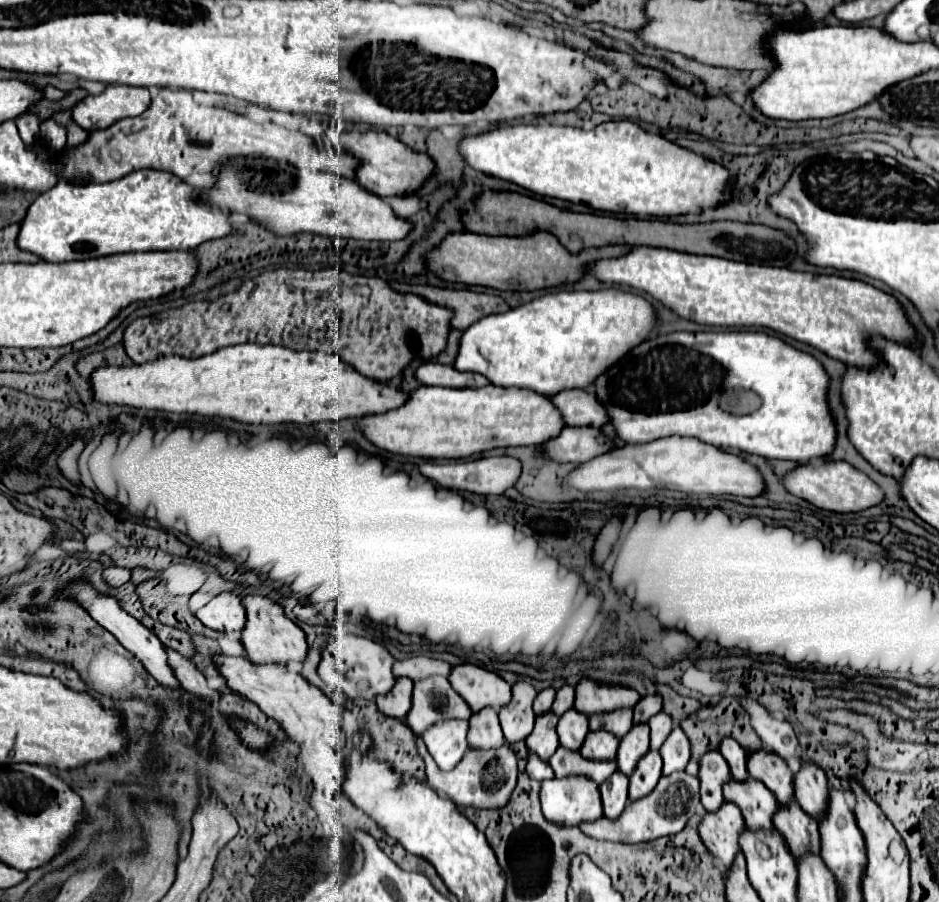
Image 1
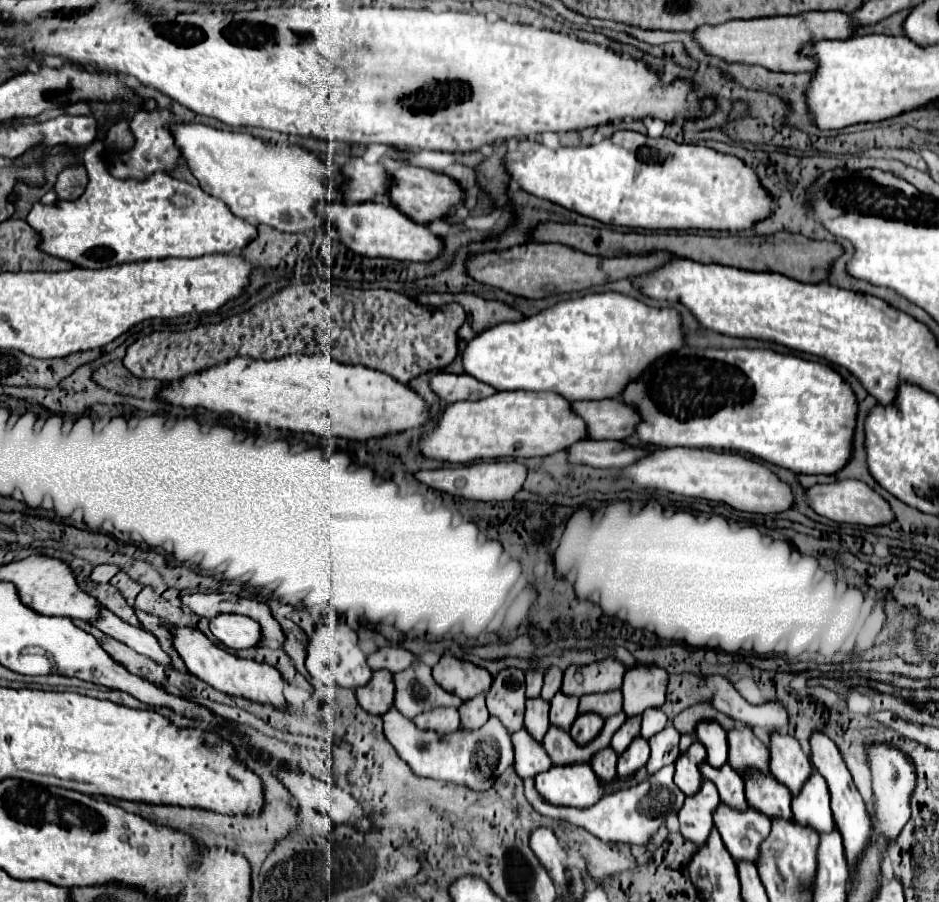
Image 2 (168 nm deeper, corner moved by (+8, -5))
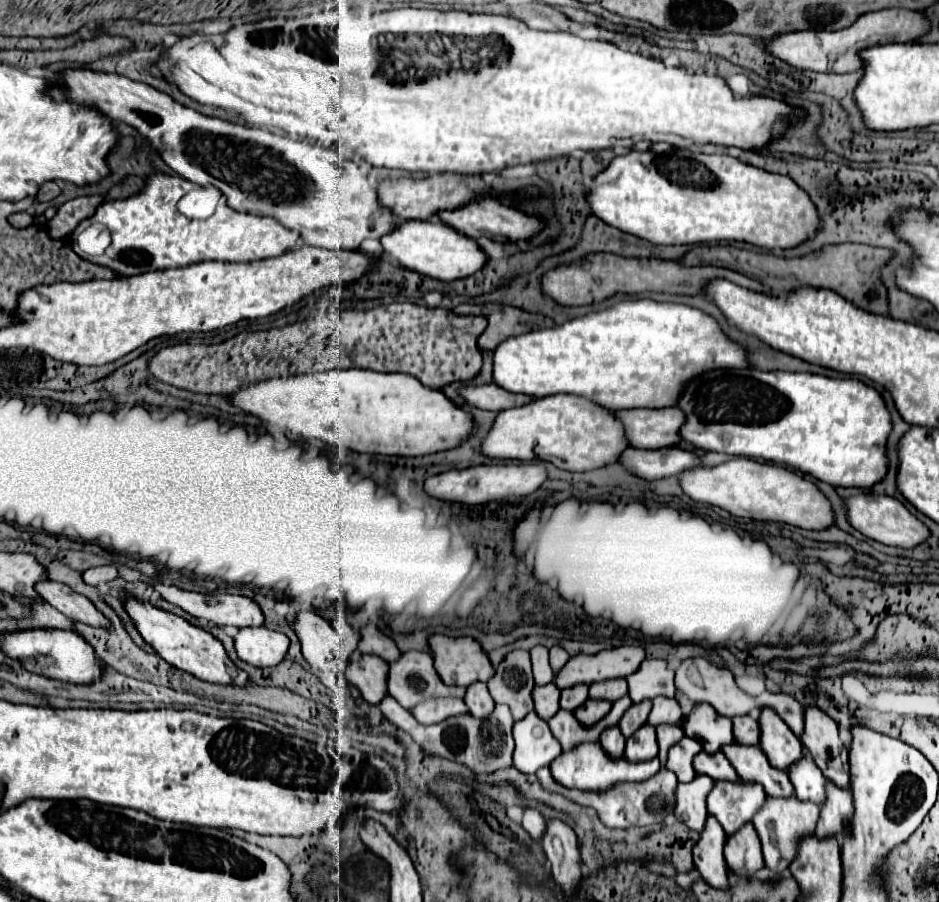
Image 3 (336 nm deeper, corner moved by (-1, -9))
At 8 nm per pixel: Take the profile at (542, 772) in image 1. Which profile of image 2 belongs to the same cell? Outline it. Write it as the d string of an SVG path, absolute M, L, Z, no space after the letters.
M519 729L511 735L513 751L515 751L515 761L513 767L521 779L525 777L535 777L541 771L547 771L553 763L543 747L543 743L535 741L527 729Z

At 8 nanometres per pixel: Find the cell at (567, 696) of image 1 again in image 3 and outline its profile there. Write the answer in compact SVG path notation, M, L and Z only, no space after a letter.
M552 647L550 649L550 665L552 665L552 671L554 675L558 675L558 669L564 667L564 663L568 663L568 653L562 649L562 647Z

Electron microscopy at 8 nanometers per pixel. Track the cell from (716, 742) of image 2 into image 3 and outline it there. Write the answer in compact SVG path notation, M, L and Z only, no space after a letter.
M700 703L694 707L686 719L684 733L692 739L696 739L702 749L710 755L722 751L722 747L734 743L732 735L732 721L718 715L714 707L708 703Z

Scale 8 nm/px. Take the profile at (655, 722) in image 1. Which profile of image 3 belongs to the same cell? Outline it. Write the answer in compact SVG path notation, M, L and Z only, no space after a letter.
M658 697L652 701L652 711L648 717L652 727L658 727L662 723L678 723L680 719L682 719L682 709L676 699Z

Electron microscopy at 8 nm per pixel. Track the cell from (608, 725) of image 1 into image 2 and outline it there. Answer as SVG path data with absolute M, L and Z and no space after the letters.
M607 691L607 693L591 693L583 695L579 703L579 711L597 711L603 717L617 713L623 707L621 691Z

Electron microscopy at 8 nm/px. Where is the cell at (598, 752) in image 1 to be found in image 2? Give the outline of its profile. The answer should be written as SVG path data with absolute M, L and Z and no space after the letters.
M581 713L573 721L569 733L571 733L571 737L577 743L585 745L585 743L589 743L601 731L601 727L603 727L603 717L601 715L597 715L597 713Z

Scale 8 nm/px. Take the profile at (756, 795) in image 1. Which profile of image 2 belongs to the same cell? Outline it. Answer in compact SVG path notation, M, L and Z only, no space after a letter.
M703 761L699 771L703 777L707 777L715 783L723 803L727 803L729 807L735 807L739 811L743 811L747 807L743 779L737 771L733 771L733 767L729 763L725 763L721 767L711 767L707 761Z

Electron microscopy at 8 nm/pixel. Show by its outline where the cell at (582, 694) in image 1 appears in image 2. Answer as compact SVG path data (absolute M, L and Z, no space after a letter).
M601 659L589 665L577 667L569 665L563 673L563 687L565 695L587 695L587 693L601 693L621 689L625 675L625 665L617 659Z

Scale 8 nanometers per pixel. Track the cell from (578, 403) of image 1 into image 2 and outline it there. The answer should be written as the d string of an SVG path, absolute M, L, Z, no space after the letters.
M601 399L601 401L577 401L573 411L581 415L587 423L591 439L627 439L635 435L641 415L635 407L619 399Z

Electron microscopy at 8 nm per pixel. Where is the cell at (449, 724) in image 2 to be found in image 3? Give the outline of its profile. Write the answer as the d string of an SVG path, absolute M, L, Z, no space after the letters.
M432 699L412 709L412 715L422 725L434 725L434 723L440 723L442 719L464 715L464 713L468 713L468 707L462 699Z

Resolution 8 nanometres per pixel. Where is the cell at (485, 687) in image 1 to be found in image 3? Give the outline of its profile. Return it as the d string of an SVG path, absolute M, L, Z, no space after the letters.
M432 635L430 647L434 667L446 685L468 687L476 681L488 683L494 675L494 667L490 665L486 653L470 637L450 639L444 635Z

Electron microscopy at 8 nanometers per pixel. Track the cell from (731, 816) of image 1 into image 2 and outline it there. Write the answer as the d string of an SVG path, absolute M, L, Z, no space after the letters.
M701 779L701 787L695 795L685 797L685 803L679 811L681 833L695 845L705 843L713 827L713 807L719 803L717 789L709 779Z

